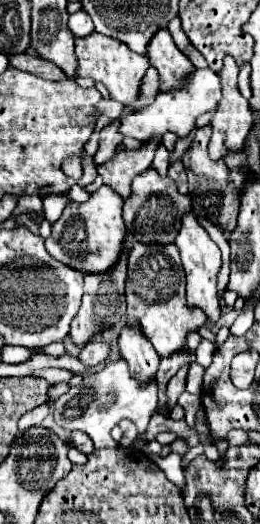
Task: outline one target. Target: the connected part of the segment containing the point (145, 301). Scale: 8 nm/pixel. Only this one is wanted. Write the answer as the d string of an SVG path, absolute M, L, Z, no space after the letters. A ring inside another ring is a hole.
M134 244L128 256L126 278L126 302L128 324L138 324L142 334L152 342L160 358L168 358L176 352L188 350L186 334L198 332L206 324L202 310L190 310L184 300L184 270L176 244L170 246L146 246Z

